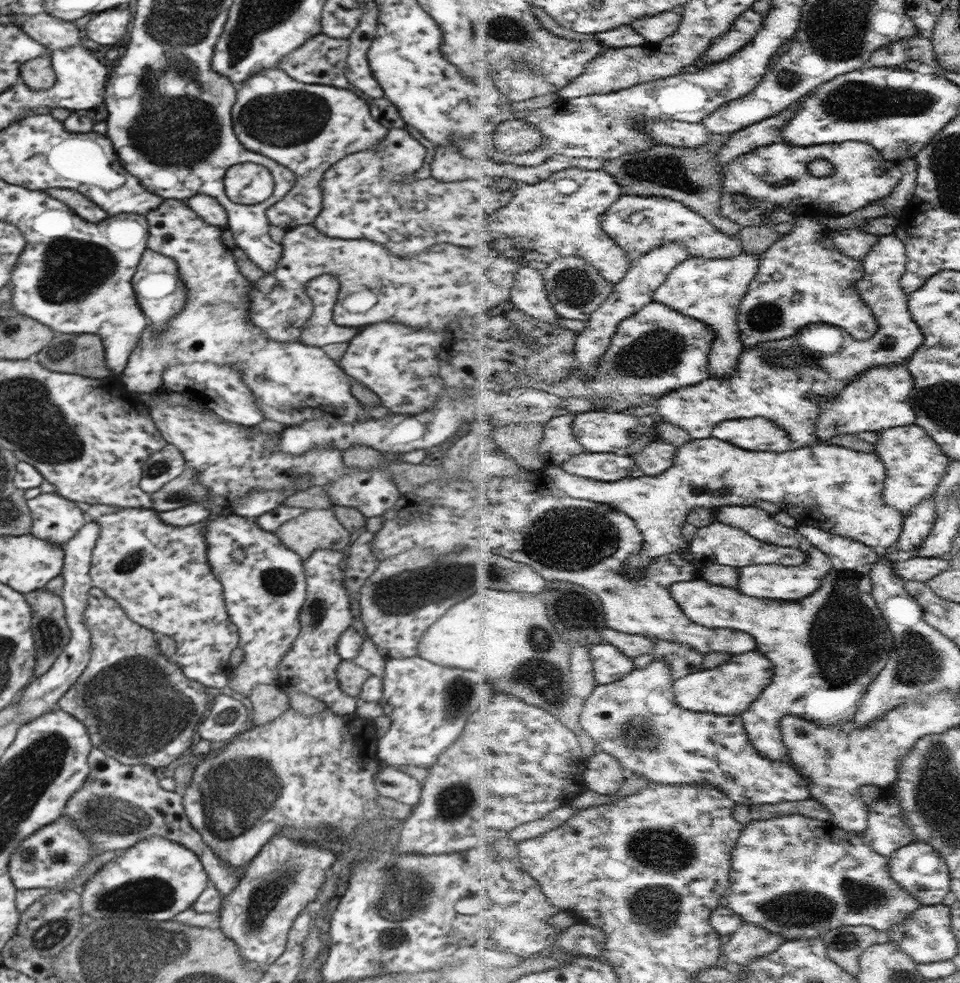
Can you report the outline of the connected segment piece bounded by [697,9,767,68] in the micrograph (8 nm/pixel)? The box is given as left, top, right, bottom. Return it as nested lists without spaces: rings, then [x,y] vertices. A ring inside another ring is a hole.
[[[750,9],[736,21],[735,26],[728,34],[715,40],[711,50],[699,60],[698,68],[707,67],[714,63],[724,62],[728,57],[733,57],[746,45],[755,40],[756,35],[764,28],[767,13]]]

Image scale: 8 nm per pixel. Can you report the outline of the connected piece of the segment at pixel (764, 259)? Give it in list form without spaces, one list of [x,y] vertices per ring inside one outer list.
[[[797,217],[797,227],[782,237],[761,257],[761,269],[750,285],[739,312],[740,328],[746,347],[753,348],[769,340],[782,340],[798,335],[808,325],[828,324],[841,327],[862,340],[870,340],[879,333],[880,321],[875,310],[864,299],[859,282],[866,276],[864,261],[846,256],[835,245],[834,230],[815,218]]]

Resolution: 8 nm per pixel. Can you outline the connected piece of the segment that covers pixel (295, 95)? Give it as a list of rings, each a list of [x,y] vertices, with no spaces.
[[[278,68],[261,70],[238,84],[231,118],[242,146],[279,162],[295,175],[295,186],[266,209],[268,222],[287,231],[313,224],[320,214],[320,182],[330,166],[348,154],[372,150],[390,132],[371,116],[365,97],[357,91],[303,83]]]

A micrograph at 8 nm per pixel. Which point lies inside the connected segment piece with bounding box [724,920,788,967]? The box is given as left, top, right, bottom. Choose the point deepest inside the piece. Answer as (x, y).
(752, 941)

